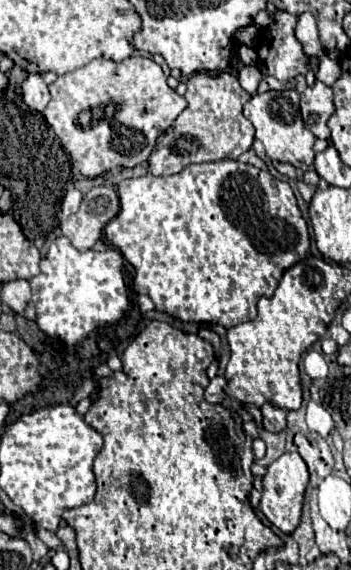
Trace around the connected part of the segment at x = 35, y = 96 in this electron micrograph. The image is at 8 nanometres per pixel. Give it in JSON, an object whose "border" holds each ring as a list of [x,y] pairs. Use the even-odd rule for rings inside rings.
{"border":[[[30,73],[21,85],[23,90],[23,102],[37,112],[43,112],[49,102],[49,90],[42,76]]]}

